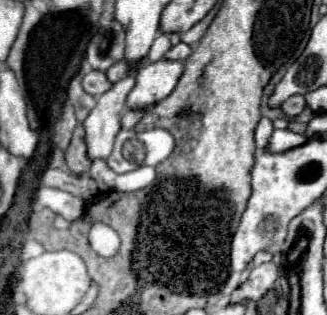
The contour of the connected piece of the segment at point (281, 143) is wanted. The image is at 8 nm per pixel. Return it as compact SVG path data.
M275 130L269 138L267 152L287 152L295 146L305 144L305 142L307 142L307 138L303 134L295 134L291 130Z

